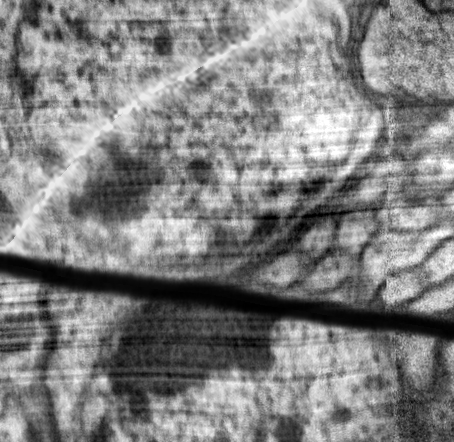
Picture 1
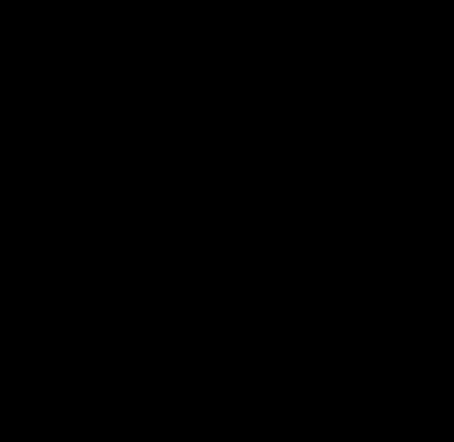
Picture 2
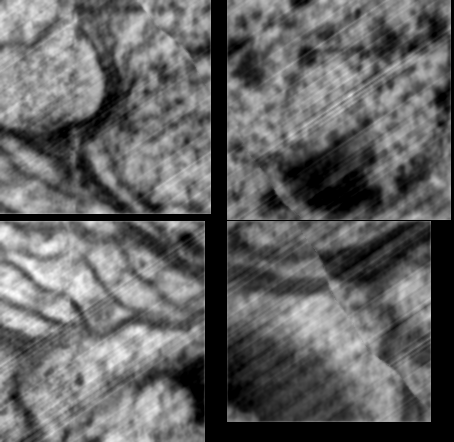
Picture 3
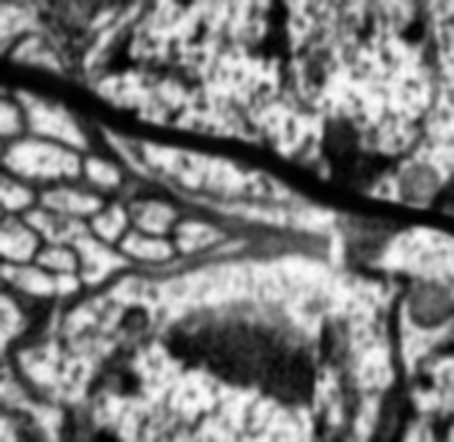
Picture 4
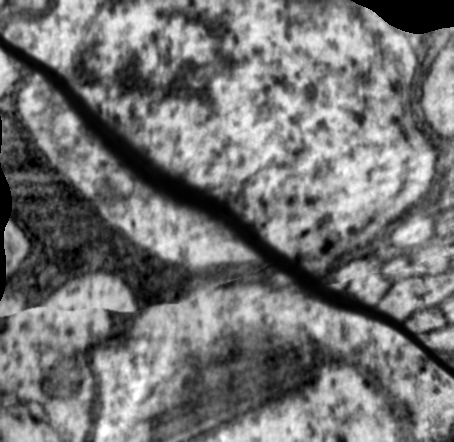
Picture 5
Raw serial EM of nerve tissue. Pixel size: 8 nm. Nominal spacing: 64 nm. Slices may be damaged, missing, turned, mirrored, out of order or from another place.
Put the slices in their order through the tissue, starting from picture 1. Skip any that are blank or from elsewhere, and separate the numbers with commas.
1, 3, 5, 4

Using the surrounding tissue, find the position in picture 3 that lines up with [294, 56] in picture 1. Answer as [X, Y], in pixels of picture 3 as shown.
[169, 82]

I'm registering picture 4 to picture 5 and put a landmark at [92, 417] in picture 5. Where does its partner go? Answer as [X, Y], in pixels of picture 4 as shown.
[401, 342]

